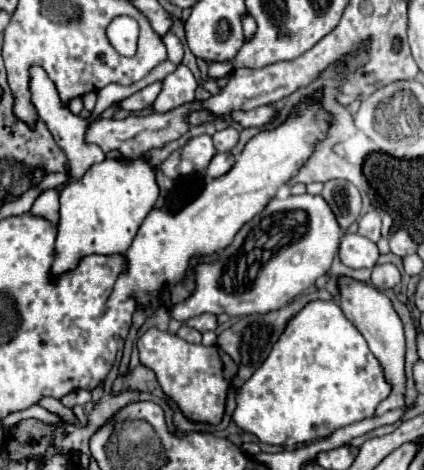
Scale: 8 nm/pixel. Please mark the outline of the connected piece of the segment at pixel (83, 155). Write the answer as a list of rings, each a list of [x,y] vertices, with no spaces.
[[[34,66],[30,70],[30,92],[32,92],[32,102],[38,110],[38,116],[42,122],[48,124],[56,144],[62,148],[62,152],[66,154],[68,158],[68,164],[70,164],[70,176],[72,178],[82,178],[84,172],[96,164],[96,162],[102,162],[106,158],[106,154],[102,152],[102,148],[98,148],[96,144],[86,144],[84,140],[84,134],[86,134],[86,128],[88,128],[88,120],[82,120],[80,116],[74,116],[60,100],[58,92],[56,92],[56,86],[54,82],[46,76],[46,72],[40,68],[40,66]]]

